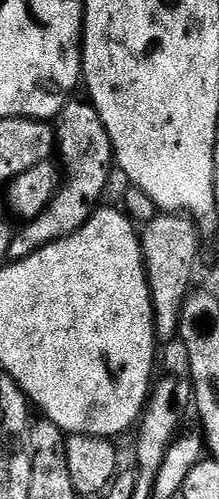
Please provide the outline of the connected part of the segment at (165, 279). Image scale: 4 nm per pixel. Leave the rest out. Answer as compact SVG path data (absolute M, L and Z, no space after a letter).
M157 213L140 228L139 238L156 338L176 340L178 338L177 325L181 309L185 304L185 296L190 294L194 286L192 285L193 270L197 267L197 254L203 248L197 225L189 217L172 213Z

